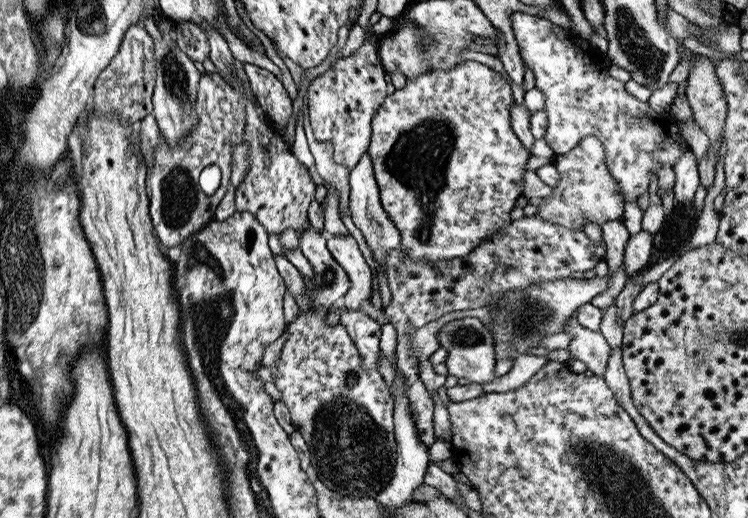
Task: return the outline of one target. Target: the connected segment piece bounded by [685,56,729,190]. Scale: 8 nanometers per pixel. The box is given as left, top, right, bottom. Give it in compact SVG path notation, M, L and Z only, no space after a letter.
M695 56L695 64L687 76L687 88L685 88L685 96L693 114L693 122L699 126L699 130L709 138L709 152L701 158L699 164L699 182L705 184L705 190L711 186L713 178L715 178L715 166L719 162L719 150L725 142L725 130L727 130L727 96L723 92L723 82L719 80L719 76L715 76L715 64L709 58L701 58Z

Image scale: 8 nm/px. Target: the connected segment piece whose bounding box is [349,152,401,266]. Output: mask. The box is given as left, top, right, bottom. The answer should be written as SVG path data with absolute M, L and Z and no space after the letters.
M369 152L363 154L363 158L359 160L357 166L351 168L349 172L349 214L351 214L351 220L353 224L361 230L371 254L373 254L373 260L379 262L379 266L385 266L385 252L391 250L391 248L399 248L401 244L401 234L399 230L395 228L395 224L389 220L389 214L381 208L381 202L379 202L379 184L375 182L375 174L373 174L373 162L371 162L371 156Z

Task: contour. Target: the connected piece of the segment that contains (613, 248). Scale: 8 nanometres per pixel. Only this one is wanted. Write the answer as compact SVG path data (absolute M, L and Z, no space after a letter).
M607 220L601 224L601 238L607 248L605 262L609 268L609 274L607 274L607 278L609 278L611 272L615 272L619 266L623 266L623 252L625 252L625 246L631 236L621 220Z

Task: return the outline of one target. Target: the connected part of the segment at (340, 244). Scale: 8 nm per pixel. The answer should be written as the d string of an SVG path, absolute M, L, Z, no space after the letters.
M325 234L325 238L327 238L327 250L337 260L337 264L347 272L349 282L351 282L351 290L343 296L343 306L345 306L345 310L361 312L361 306L371 304L373 274L365 262L361 250L357 248L357 242L351 236Z

